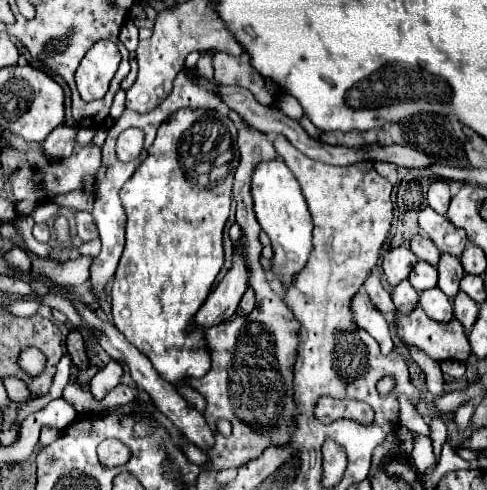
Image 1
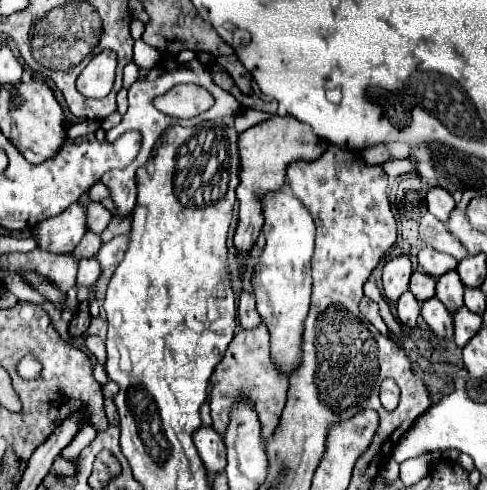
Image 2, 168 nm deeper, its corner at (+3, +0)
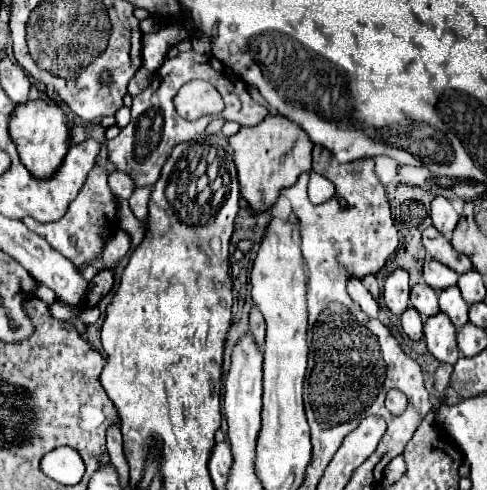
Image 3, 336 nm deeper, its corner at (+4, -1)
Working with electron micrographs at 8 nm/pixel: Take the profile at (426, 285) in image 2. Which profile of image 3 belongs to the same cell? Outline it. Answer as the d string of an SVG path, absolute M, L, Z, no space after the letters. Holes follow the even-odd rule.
M420 282L410 292L410 304L420 312L420 316L426 320L430 316L436 316L440 312L438 308L438 292L430 288L428 284Z

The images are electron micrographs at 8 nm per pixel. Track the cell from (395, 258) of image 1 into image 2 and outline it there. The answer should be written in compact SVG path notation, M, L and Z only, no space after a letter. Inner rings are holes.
M407 255L389 257L383 267L383 293L387 299L397 301L409 289L411 261Z

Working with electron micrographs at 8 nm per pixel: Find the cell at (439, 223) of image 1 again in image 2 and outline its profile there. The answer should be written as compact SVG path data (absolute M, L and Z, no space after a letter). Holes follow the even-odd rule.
M431 213L423 215L421 225L419 225L419 233L427 245L431 245L437 251L443 251L447 255L453 255L457 261L461 261L467 255L467 249L447 231L445 223L437 221L437 217L433 217Z

